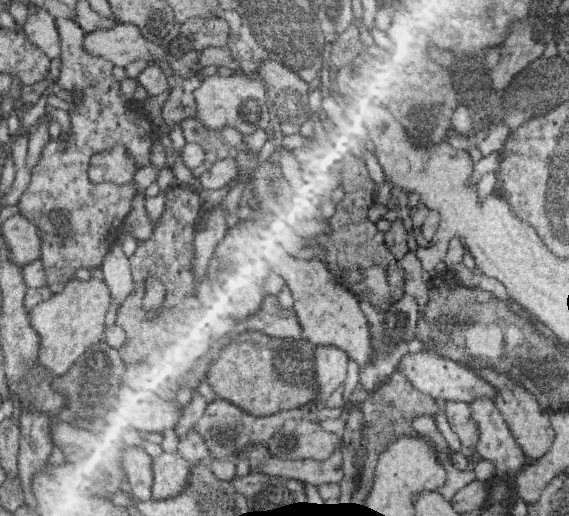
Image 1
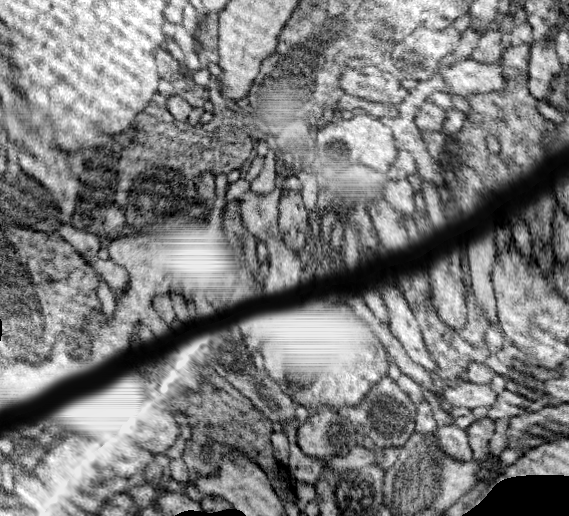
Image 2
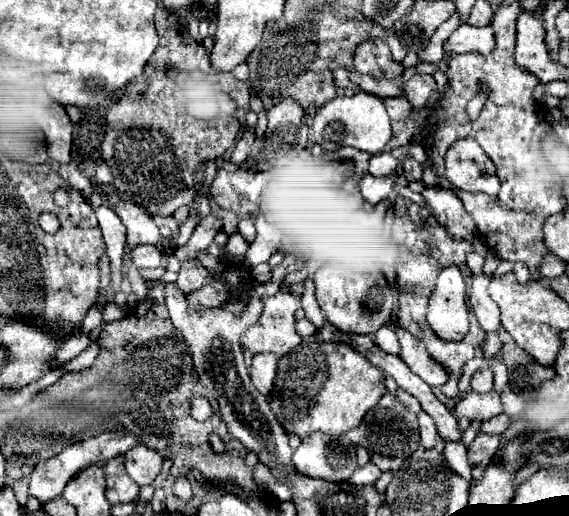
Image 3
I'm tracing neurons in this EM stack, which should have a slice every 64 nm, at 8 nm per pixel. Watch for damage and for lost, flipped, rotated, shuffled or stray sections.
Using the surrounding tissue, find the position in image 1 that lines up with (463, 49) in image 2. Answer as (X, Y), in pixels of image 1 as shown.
(107, 16)

